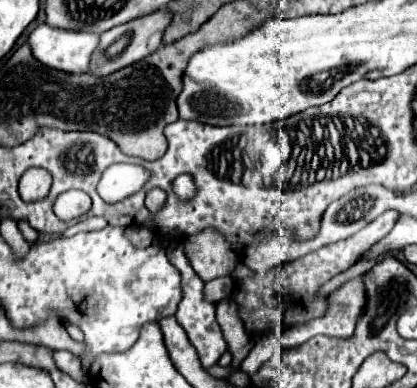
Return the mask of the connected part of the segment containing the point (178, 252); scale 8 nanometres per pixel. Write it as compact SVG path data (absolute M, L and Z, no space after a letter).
M170 243L168 249L166 249L166 255L170 259L170 263L180 271L182 275L182 289L184 289L184 299L178 307L178 313L176 313L176 321L180 323L180 327L186 331L190 343L196 347L198 351L198 357L200 357L200 363L202 367L212 367L218 363L218 359L224 355L226 351L226 341L222 337L222 331L220 331L220 325L216 321L216 305L212 303L206 303L204 297L202 297L202 289L204 289L204 283L202 279L194 273L194 269L190 267L186 255L184 255L184 247L182 243Z

